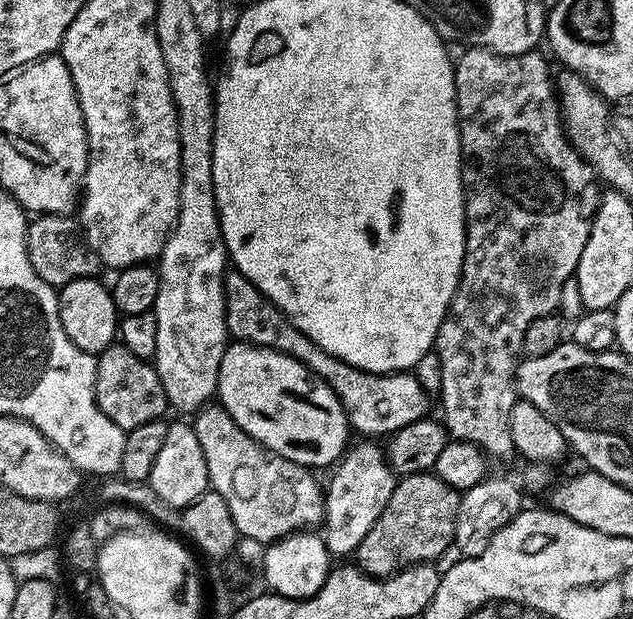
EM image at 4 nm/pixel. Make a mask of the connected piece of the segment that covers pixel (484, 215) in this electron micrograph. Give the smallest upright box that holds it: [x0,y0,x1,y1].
[435,47,595,461]

